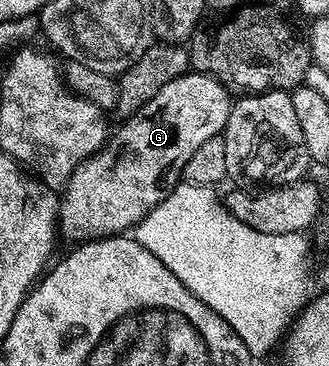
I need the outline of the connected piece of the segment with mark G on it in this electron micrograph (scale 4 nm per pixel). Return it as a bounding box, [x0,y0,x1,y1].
[57,71,233,243]

